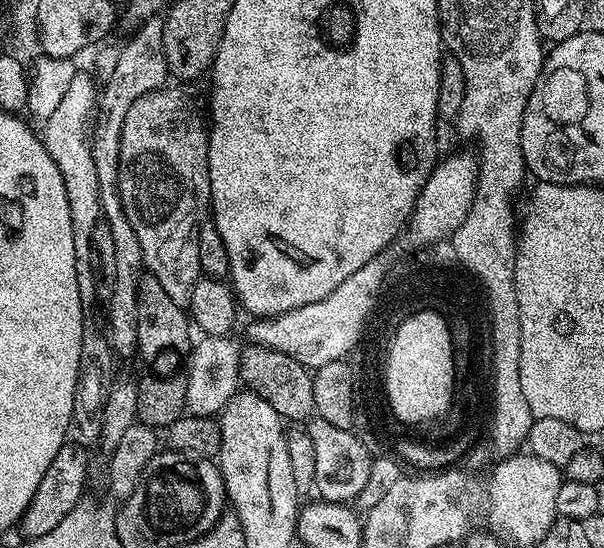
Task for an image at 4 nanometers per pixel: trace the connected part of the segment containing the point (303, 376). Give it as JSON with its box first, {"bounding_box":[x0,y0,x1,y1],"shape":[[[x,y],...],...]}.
{"bounding_box":[240,343,316,423],"shape":[[[255,343],[245,344],[240,351],[240,379],[247,392],[266,399],[285,422],[304,423],[316,412],[312,373],[307,365],[298,363],[282,351]]]}

